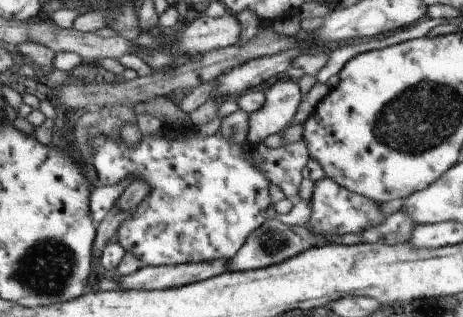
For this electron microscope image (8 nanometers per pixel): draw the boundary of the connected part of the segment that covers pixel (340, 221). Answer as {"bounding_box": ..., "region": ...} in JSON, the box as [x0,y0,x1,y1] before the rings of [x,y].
{"bounding_box":[305,178,389,234],"region":[[[331,178],[315,183],[311,204],[312,214],[305,226],[314,233],[357,234],[374,225],[382,224],[389,216],[382,214],[379,203],[361,194],[350,192]]]}

